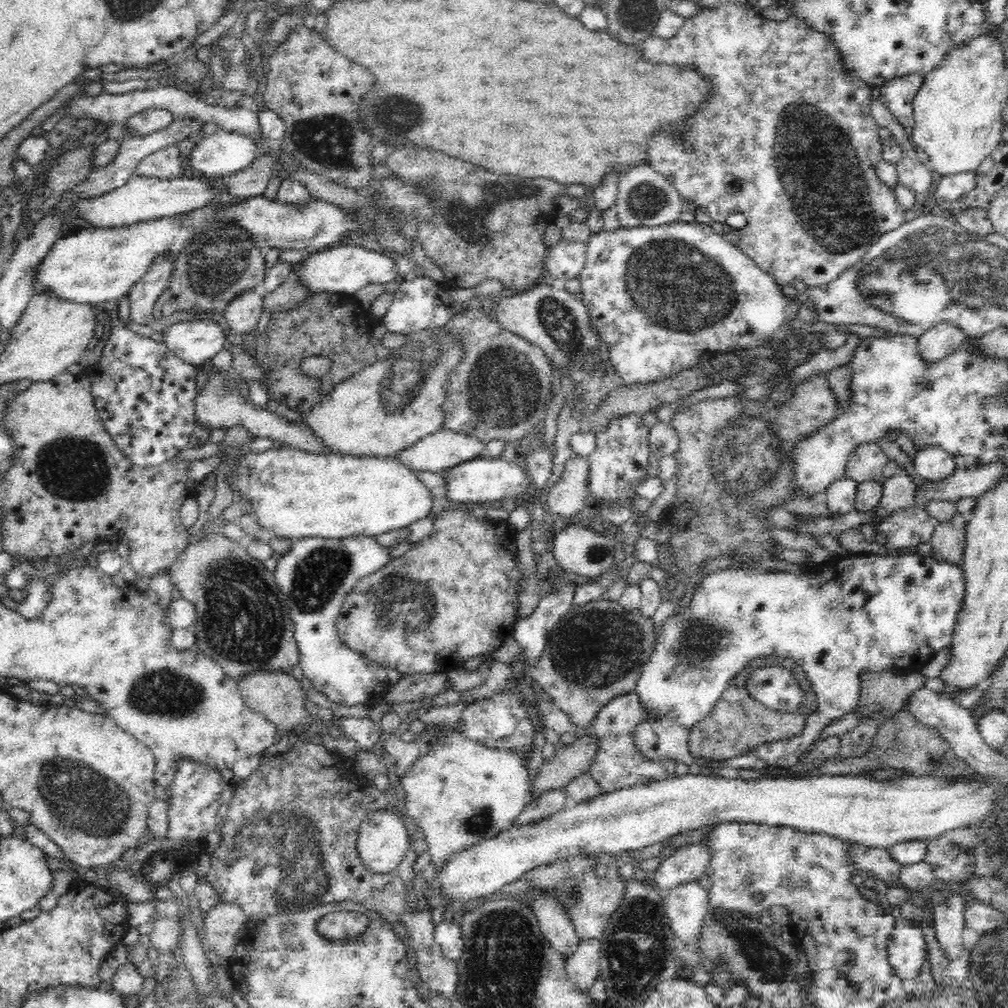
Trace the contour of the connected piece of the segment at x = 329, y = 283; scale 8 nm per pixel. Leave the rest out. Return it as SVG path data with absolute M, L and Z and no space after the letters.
M364 243L357 246L338 244L310 253L308 258L294 266L292 272L291 279L304 281L312 289L313 294L328 291L354 295L358 289L370 284L386 284L386 282L394 282L401 278L398 263L392 258L392 255Z

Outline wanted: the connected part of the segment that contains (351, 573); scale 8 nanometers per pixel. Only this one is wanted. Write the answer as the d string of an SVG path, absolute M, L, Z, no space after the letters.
M316 536L297 540L293 550L286 552L277 562L275 580L287 597L287 604L291 611L293 637L299 650L299 666L304 677L312 682L313 688L325 694L334 704L340 704L343 707L364 704L367 708L372 708L383 702L386 692L391 688L387 676L388 669L374 660L369 660L364 653L348 647L338 634L335 621L346 603L348 594L354 591L356 582L379 572L392 560L390 548L380 545L376 537L356 536L336 539Z

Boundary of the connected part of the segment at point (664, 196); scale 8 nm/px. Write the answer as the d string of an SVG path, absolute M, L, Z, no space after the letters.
M650 164L634 166L619 176L615 213L624 228L654 228L682 219L683 198Z

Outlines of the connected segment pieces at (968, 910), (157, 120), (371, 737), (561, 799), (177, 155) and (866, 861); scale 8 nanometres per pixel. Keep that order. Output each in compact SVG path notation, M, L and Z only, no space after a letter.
M971 899L965 901L964 914L966 928L964 930L964 943L971 948L983 933L993 931L1000 924L1005 924L1005 913L995 909L988 903Z
M146 108L130 116L125 124L130 135L147 135L169 128L175 120L175 115L169 109Z
M335 717L333 724L342 728L341 736L348 736L358 741L361 751L372 750L374 746L381 745L382 734L378 723L366 718Z
M550 790L536 799L527 800L522 814L515 818L514 825L528 826L536 824L542 818L548 818L552 814L561 812L566 802L566 794L563 790Z
M176 144L167 146L146 156L136 168L140 175L159 176L163 179L181 177L190 168L188 160L182 158L182 150Z
M853 844L853 860L861 873L872 875L889 886L897 886L900 881L902 865L898 864L886 849L870 848Z

